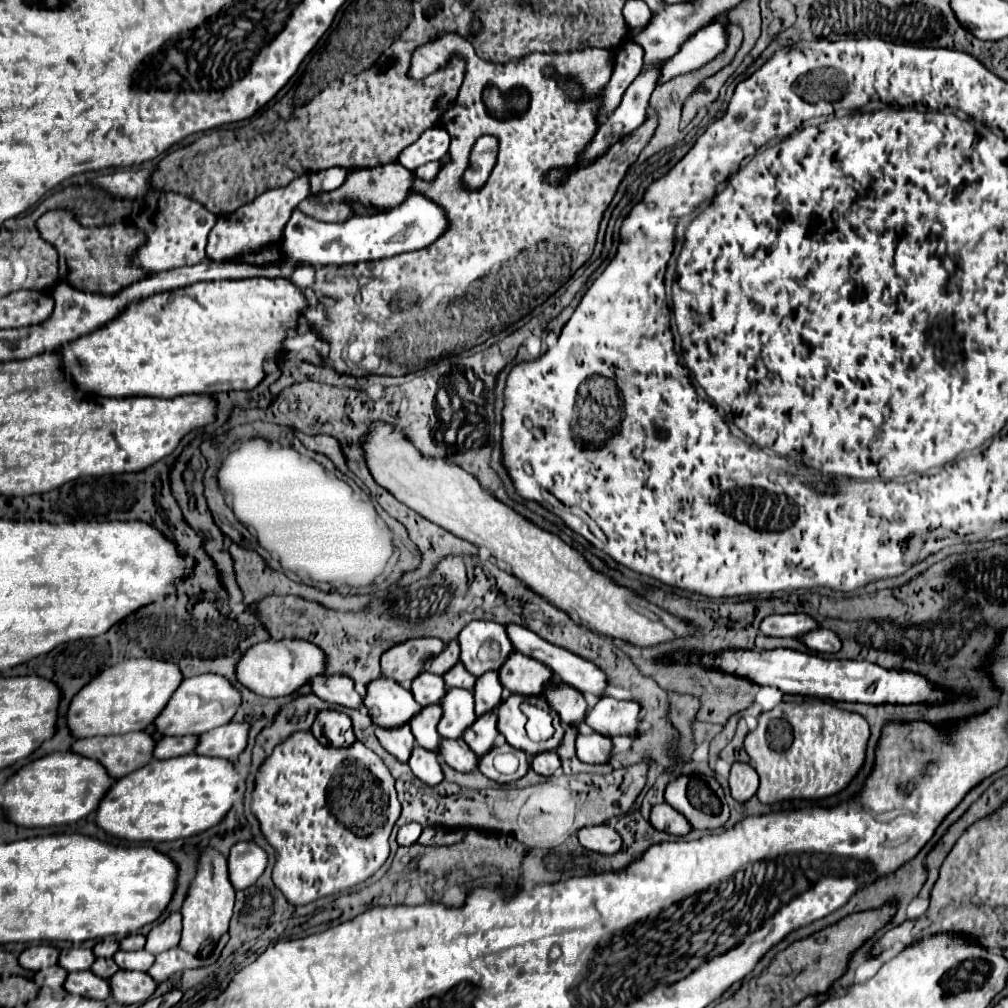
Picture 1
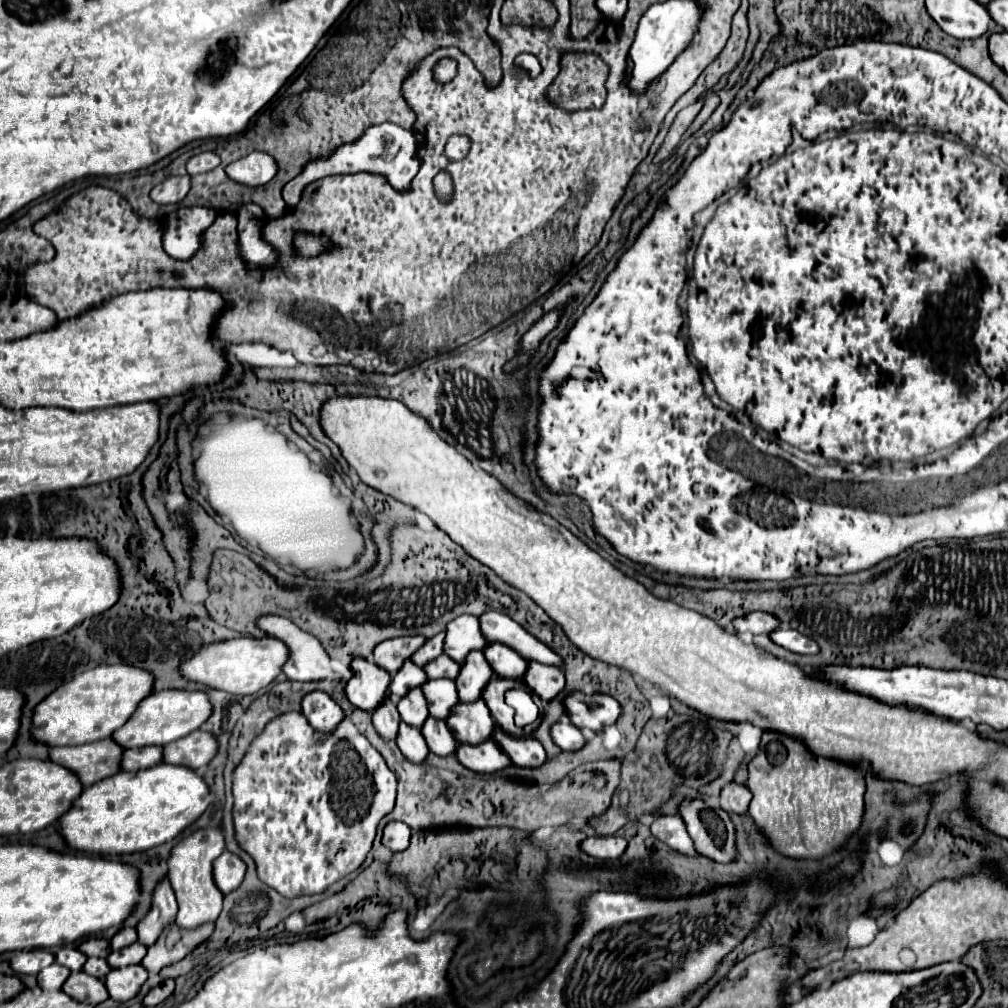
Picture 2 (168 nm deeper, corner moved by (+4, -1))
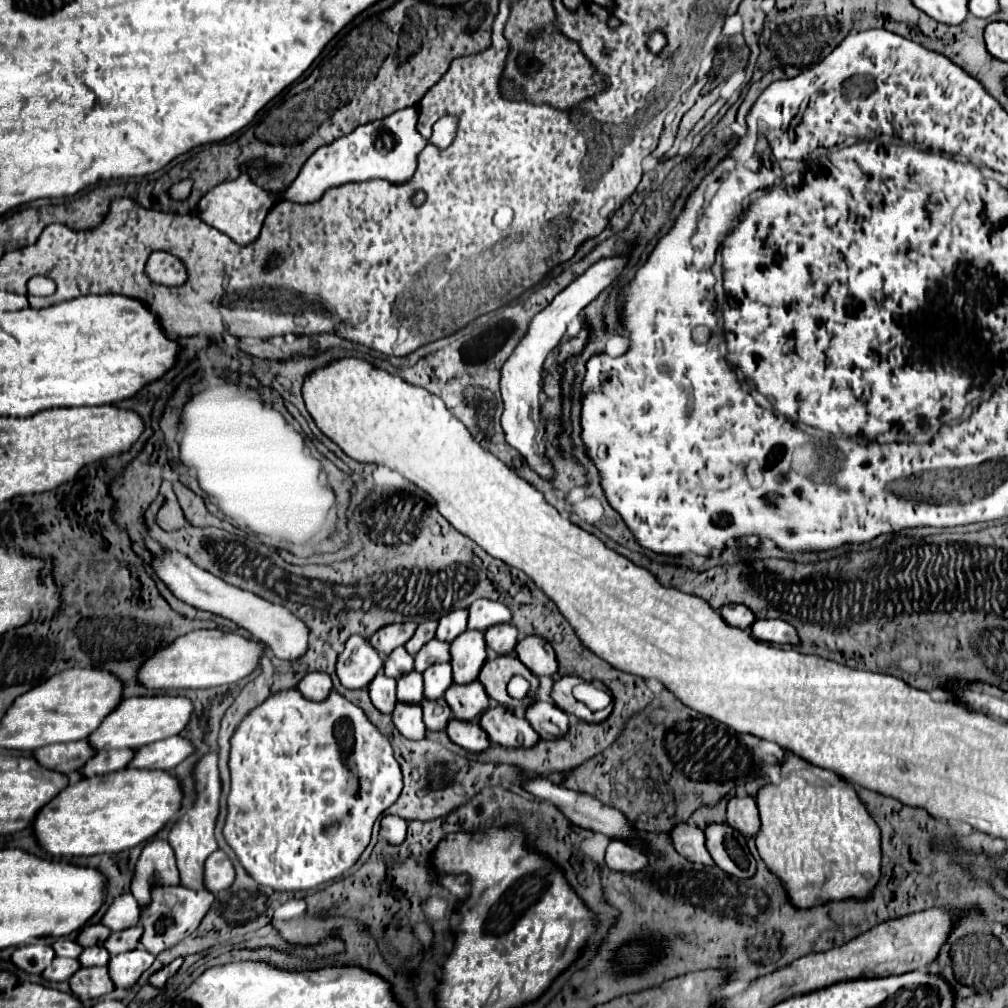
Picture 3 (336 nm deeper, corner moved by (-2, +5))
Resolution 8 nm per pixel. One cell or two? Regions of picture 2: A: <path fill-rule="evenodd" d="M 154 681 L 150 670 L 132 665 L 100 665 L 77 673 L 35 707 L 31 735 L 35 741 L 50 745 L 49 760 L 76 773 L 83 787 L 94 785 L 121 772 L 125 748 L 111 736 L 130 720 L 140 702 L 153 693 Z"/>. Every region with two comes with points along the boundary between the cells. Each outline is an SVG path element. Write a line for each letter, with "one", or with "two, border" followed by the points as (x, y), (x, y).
A: two, border (111, 737), (104, 737), (87, 743), (51, 747)

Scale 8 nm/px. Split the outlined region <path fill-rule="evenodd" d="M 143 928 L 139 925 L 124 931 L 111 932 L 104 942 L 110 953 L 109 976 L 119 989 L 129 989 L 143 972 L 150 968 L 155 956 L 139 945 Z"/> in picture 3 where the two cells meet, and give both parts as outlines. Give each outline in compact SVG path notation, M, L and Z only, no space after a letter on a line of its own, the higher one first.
M139 925L124 931L111 932L103 944L104 948L108 949L111 957L123 954L123 952L131 952L140 946L139 940L142 932L143 928Z
M139 946L131 952L111 957L108 961L109 976L119 989L129 989L137 983L143 972L150 968L155 956Z

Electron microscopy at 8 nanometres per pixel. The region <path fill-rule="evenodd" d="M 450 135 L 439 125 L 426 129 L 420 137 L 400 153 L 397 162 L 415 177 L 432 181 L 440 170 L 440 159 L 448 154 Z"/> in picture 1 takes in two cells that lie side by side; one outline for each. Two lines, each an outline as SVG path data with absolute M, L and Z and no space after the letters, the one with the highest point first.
M439 125L426 129L415 143L400 153L397 162L414 175L414 167L439 162L442 156L448 154L449 141L450 135Z
M429 162L422 166L414 167L415 177L423 179L424 181L432 181L440 170L441 162Z

